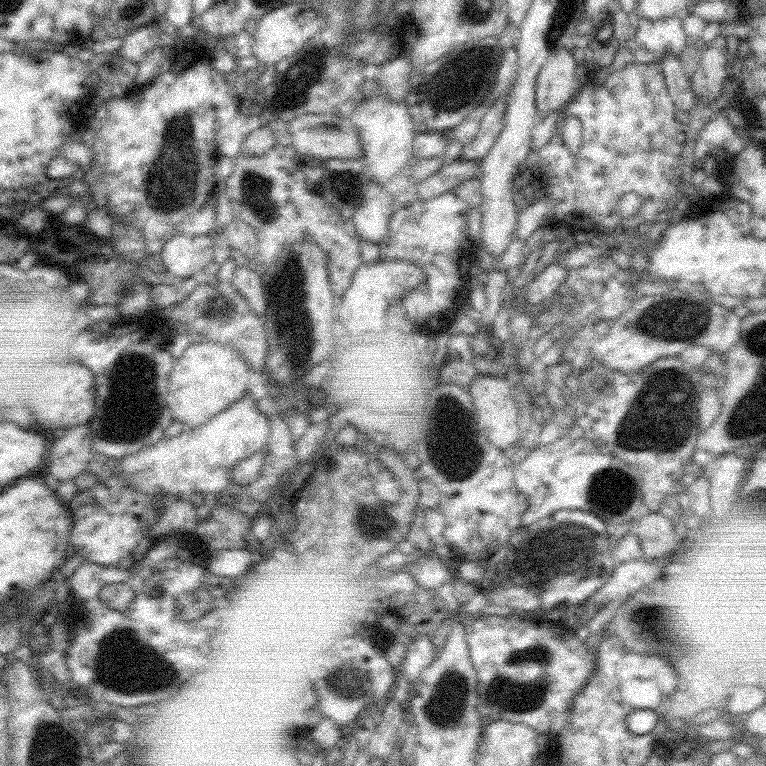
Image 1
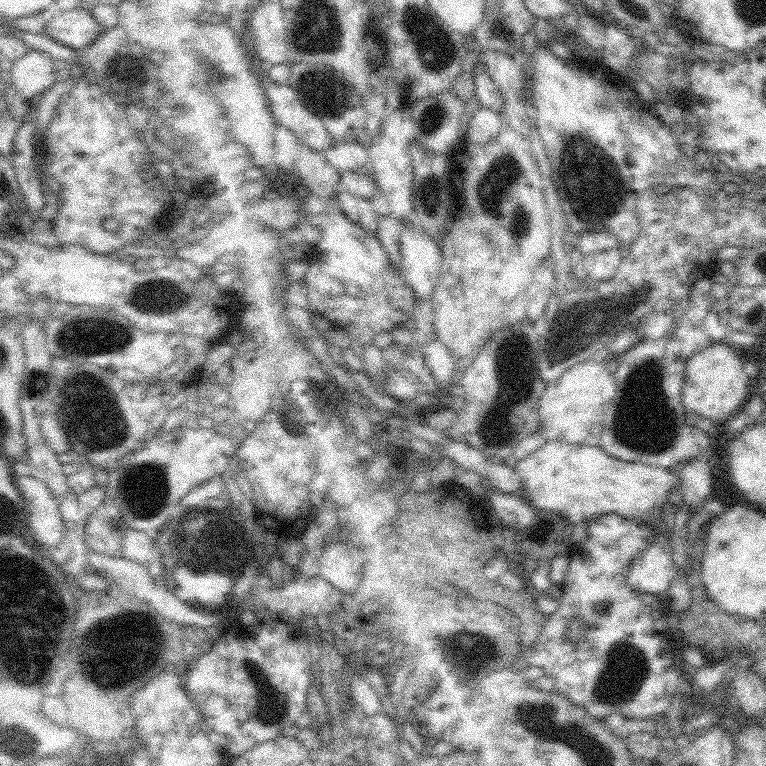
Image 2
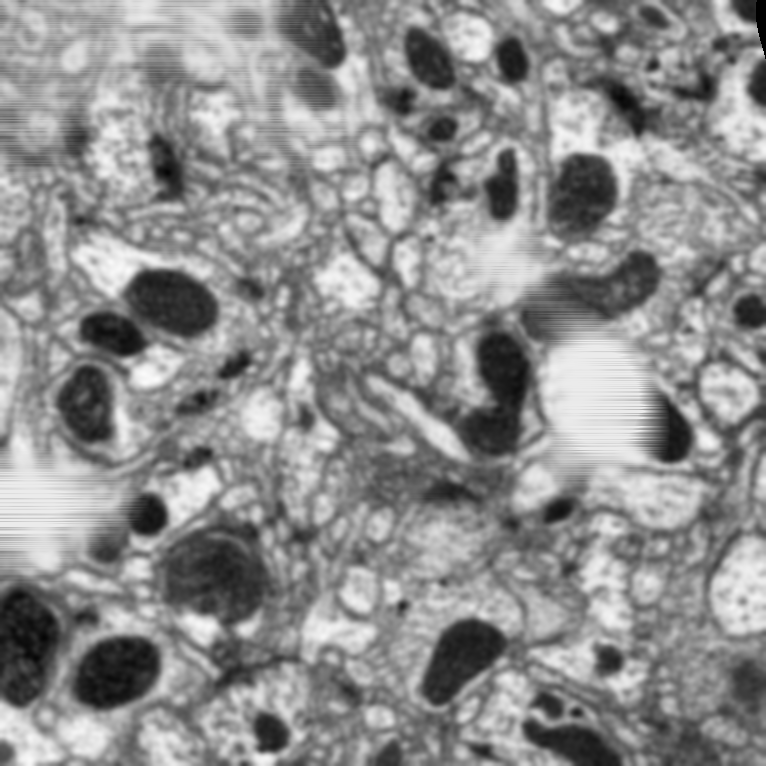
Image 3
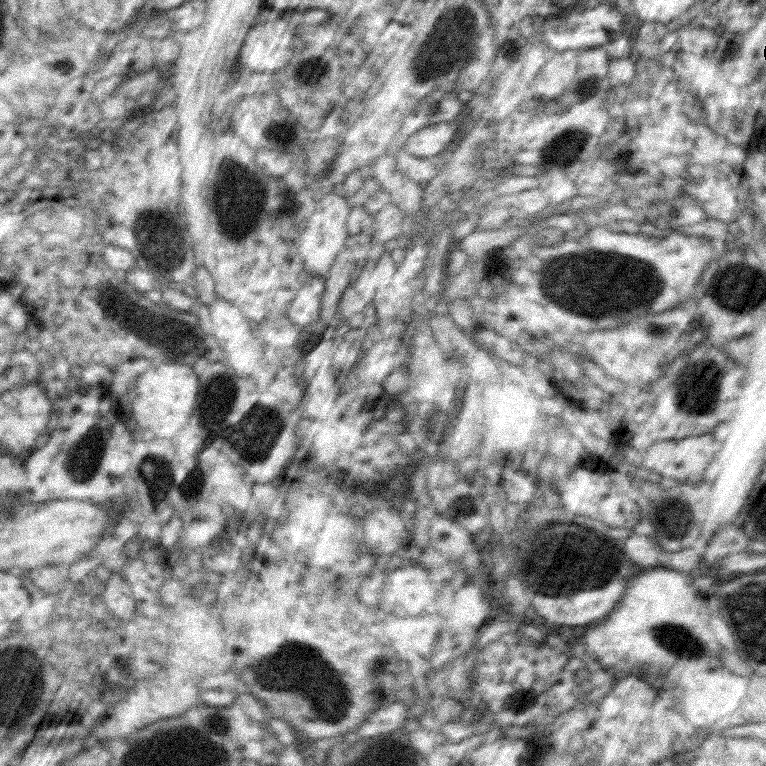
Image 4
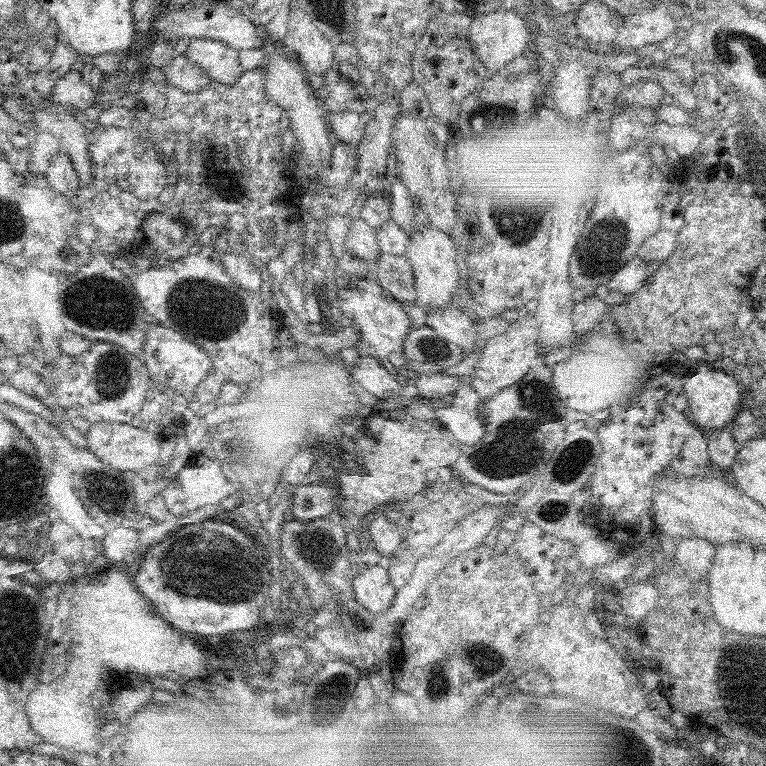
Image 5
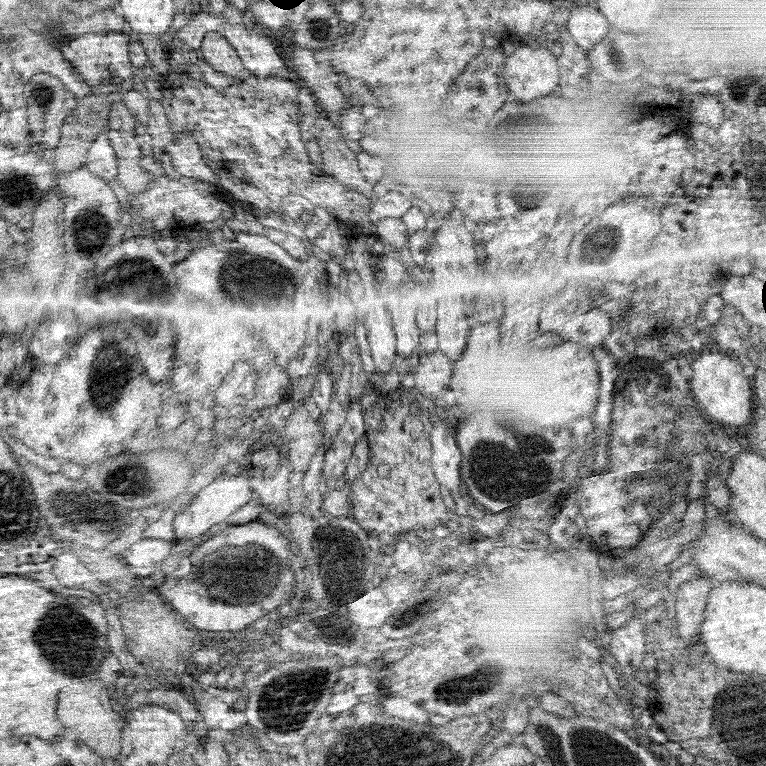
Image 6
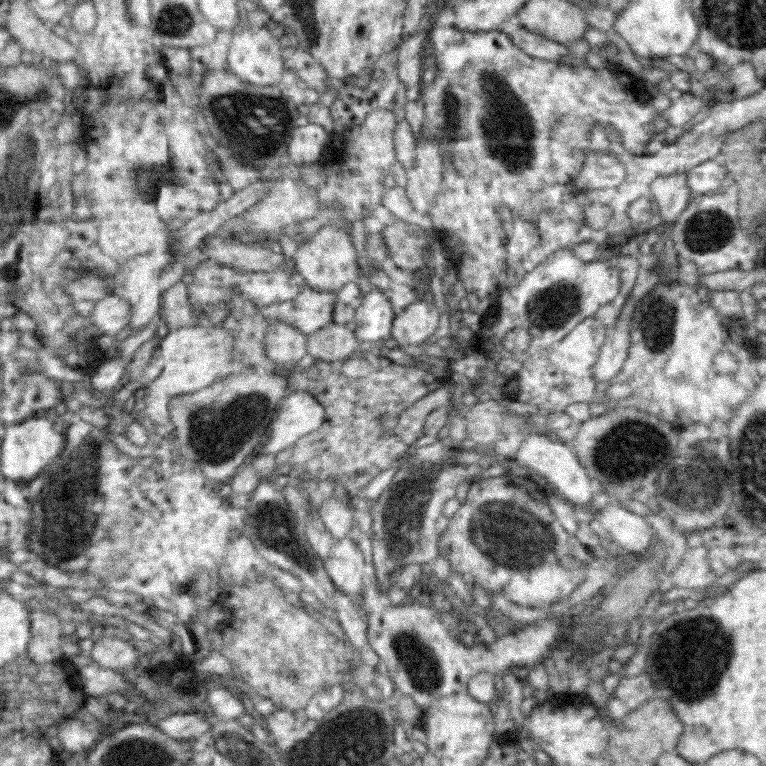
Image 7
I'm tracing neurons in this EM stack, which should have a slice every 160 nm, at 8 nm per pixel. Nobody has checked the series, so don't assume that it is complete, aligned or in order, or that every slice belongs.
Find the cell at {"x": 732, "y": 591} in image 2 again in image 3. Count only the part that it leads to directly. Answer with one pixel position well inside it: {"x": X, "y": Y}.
{"x": 753, "y": 589}

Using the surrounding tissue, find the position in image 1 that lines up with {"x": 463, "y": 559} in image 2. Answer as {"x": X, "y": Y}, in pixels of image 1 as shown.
{"x": 304, "y": 543}

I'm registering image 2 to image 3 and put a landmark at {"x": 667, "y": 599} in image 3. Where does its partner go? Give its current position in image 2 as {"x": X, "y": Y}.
{"x": 674, "y": 597}

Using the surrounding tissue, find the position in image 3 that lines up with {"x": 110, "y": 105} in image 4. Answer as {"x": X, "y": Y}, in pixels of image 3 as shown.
{"x": 633, "y": 81}

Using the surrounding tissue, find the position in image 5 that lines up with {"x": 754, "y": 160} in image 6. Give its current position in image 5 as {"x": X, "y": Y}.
{"x": 751, "y": 143}

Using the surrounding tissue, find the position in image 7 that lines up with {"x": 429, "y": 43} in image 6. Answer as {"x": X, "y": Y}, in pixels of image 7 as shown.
{"x": 347, "y": 17}

